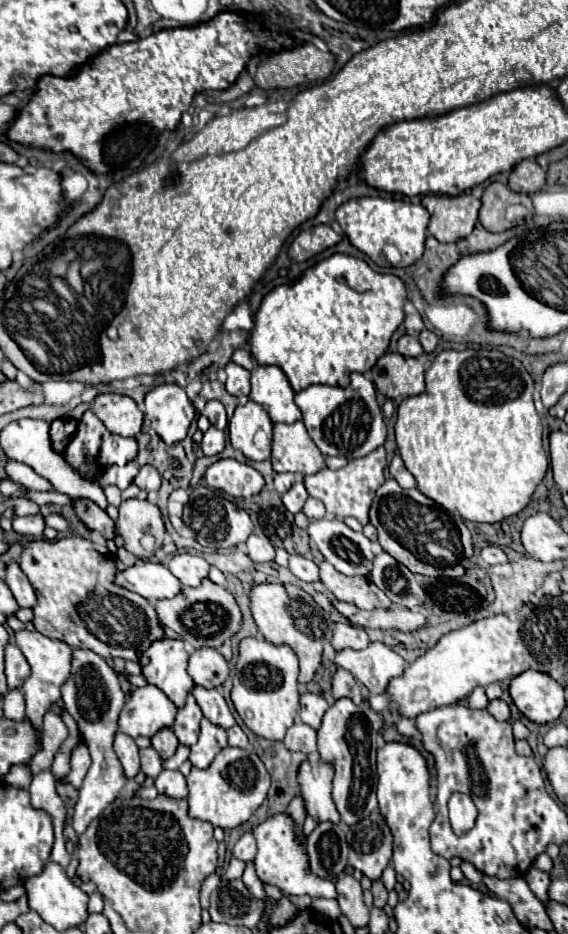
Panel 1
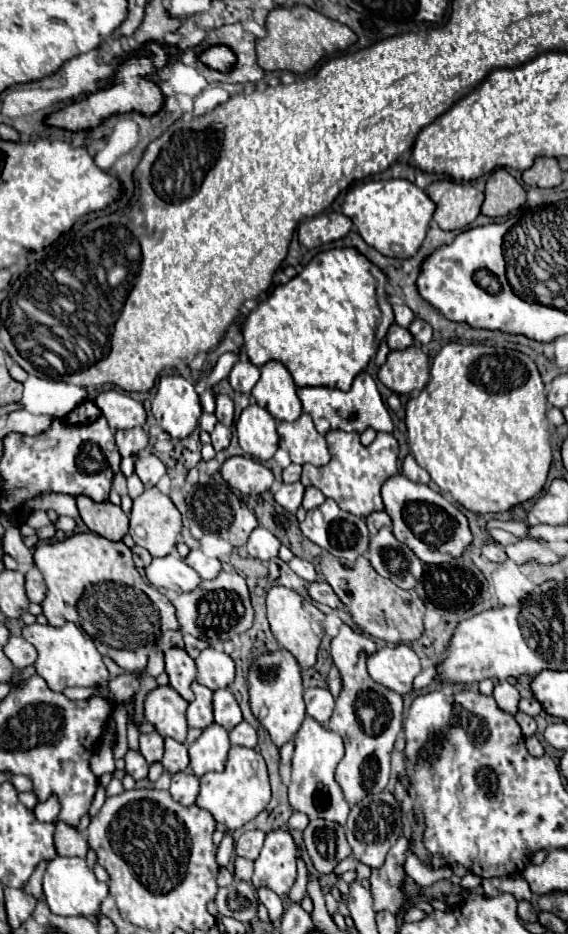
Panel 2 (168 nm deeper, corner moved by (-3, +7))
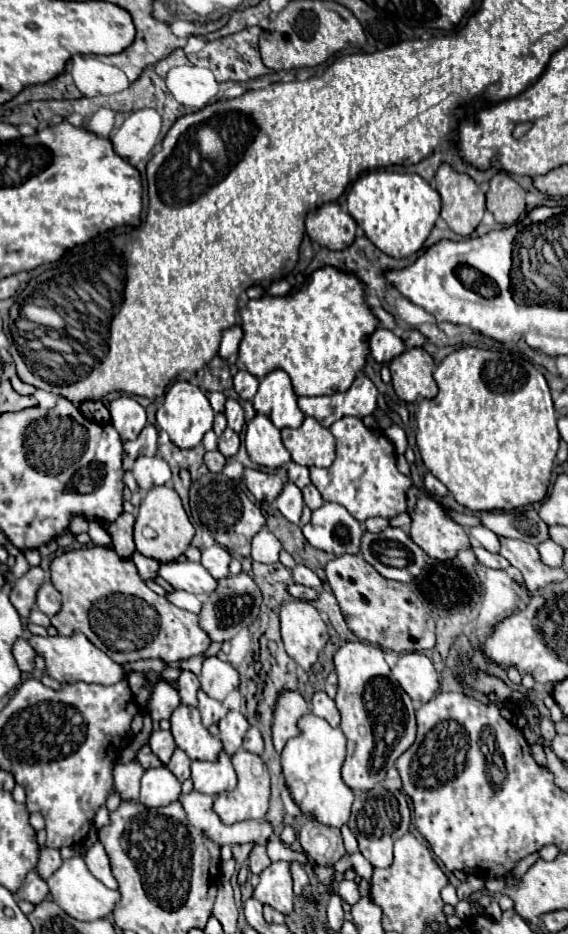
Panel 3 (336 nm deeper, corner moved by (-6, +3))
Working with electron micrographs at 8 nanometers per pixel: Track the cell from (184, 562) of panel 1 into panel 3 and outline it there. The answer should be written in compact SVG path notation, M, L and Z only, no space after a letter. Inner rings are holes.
M213 545L209 549L203 549L201 553L201 565L209 571L209 575L213 579L223 579L225 575L229 575L229 561L231 561L231 555L227 553L227 549L219 547L219 545Z

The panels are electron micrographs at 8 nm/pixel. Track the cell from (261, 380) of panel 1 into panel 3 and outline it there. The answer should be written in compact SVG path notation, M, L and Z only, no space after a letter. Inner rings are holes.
M275 369L261 379L253 407L257 413L267 415L277 429L301 427L305 419L303 411L297 407L297 395L291 379L281 369Z

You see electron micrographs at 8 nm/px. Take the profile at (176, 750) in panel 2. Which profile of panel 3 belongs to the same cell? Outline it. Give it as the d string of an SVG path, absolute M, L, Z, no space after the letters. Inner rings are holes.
M175 749L175 753L173 753L173 757L171 757L167 769L169 769L179 781L185 781L185 779L191 775L189 763L191 763L191 759L187 757L187 753L181 751L181 749Z

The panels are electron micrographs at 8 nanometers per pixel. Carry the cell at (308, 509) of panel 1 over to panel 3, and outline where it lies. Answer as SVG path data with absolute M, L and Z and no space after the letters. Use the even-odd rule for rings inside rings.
M309 485L309 487L303 489L303 499L305 499L305 505L307 505L311 511L319 509L319 507L325 503L323 497L321 497L321 493L315 489L315 485Z

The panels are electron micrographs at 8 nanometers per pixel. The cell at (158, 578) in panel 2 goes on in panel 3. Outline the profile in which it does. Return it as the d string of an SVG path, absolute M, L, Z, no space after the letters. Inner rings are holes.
M165 563L159 567L157 575L163 577L173 589L183 589L195 595L207 595L213 587L217 587L217 581L205 571L205 567L201 567L201 563Z

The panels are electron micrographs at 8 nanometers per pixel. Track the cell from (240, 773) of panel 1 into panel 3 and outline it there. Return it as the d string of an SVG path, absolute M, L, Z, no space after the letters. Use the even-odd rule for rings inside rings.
M239 749L232 756L232 763L237 775L237 787L233 791L225 791L225 793L217 793L213 799L213 811L219 815L223 825L233 825L233 823L241 823L241 821L249 821L249 819L263 819L267 809L269 809L269 797L271 797L271 789L269 789L269 771L263 763L261 757Z

